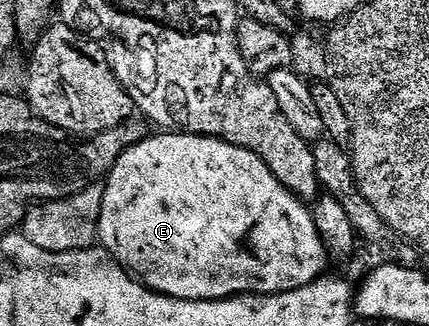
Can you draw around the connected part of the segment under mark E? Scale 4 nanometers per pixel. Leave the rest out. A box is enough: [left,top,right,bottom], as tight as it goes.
[97,131,329,301]

